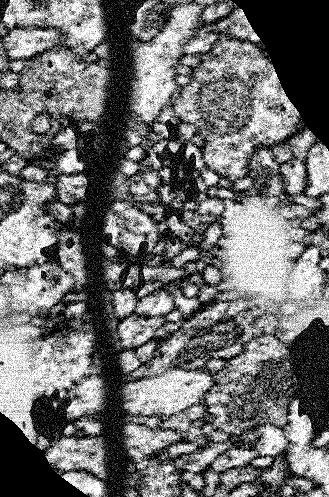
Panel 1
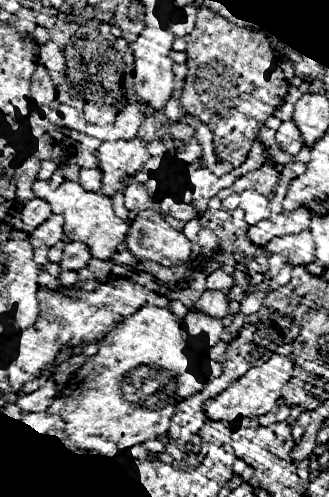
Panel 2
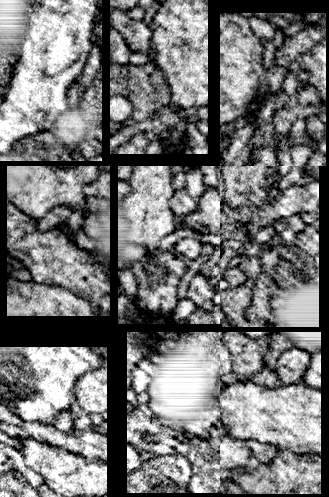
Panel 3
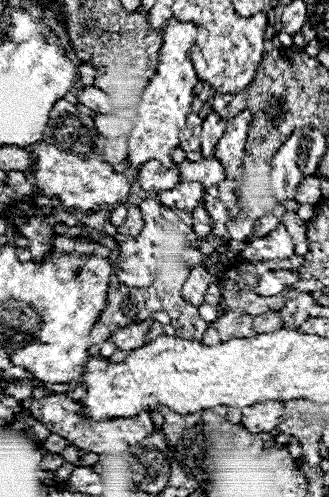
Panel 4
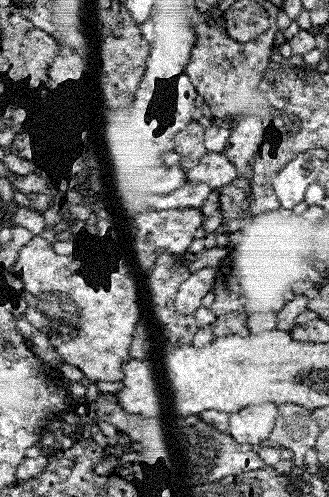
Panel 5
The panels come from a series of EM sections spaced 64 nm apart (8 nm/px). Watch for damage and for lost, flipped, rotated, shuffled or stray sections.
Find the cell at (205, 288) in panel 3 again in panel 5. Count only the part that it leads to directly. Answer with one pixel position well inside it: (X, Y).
(189, 295)

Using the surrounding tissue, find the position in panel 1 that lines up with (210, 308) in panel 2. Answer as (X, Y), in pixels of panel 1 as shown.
(157, 307)

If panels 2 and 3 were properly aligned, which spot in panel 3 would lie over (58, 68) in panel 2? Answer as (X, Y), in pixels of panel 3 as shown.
(248, 136)

